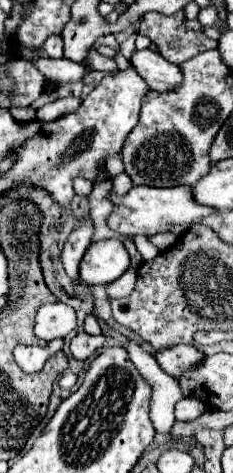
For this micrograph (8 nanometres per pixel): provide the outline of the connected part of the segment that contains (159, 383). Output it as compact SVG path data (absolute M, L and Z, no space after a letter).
M127 339L125 349L131 357L131 361L137 365L137 369L145 375L152 387L150 401L150 419L157 433L169 433L173 427L173 407L181 400L181 389L177 381L173 381L169 375L165 375L157 363L155 357L149 355L141 345L137 345L133 339Z

